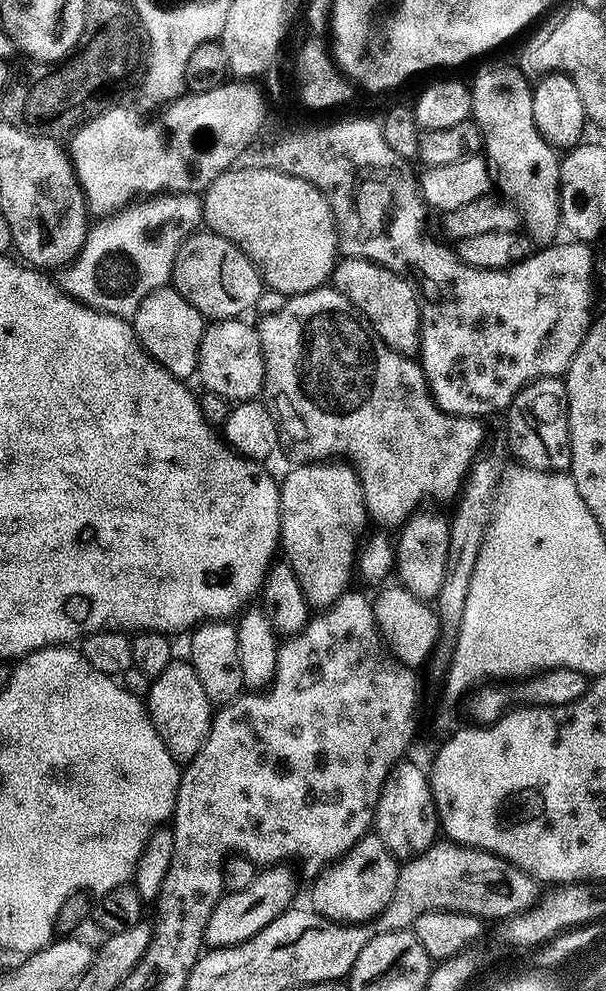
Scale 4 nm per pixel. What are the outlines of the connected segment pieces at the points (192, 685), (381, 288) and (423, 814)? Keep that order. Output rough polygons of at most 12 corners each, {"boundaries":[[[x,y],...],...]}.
{"boundaries":[[[174,662],[146,696],[176,761],[193,760],[213,702],[191,663]],[[370,260],[337,263],[334,287],[395,352],[420,346],[411,279]],[[402,762],[382,790],[375,835],[397,861],[437,843],[427,771]]]}

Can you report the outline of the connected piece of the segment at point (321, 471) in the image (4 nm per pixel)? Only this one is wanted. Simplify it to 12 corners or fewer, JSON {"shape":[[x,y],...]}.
{"shape":[[304,462],[280,489],[280,539],[309,605],[353,587],[348,462]]}

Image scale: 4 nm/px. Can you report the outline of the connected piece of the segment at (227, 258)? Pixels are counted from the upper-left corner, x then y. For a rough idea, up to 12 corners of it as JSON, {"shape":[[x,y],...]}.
{"shape":[[200,230],[171,283],[208,322],[247,317],[266,290],[232,240]]}

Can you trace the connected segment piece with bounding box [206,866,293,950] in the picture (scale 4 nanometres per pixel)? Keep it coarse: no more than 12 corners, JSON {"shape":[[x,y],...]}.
{"shape":[[287,867],[225,895],[208,922],[209,949],[246,944],[293,907]]}

